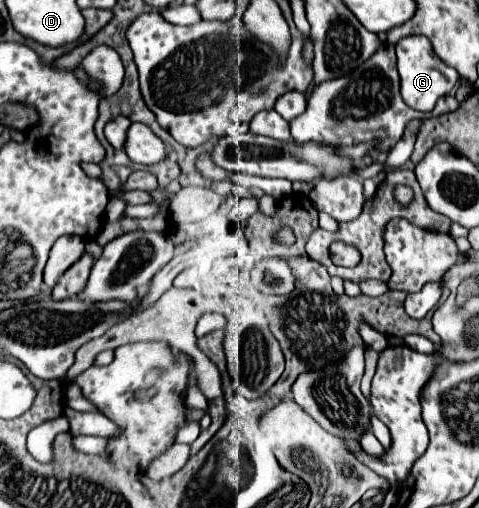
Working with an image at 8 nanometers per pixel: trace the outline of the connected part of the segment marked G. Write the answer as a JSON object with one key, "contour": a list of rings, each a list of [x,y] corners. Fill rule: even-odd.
{"contour":[[[412,34],[406,36],[402,40],[398,40],[396,46],[396,56],[398,56],[398,74],[400,74],[400,94],[406,100],[408,106],[422,110],[422,112],[430,112],[436,104],[436,100],[444,94],[448,94],[456,82],[458,82],[458,72],[454,72],[454,68],[446,66],[432,50],[432,44],[426,36],[420,34]]]}

